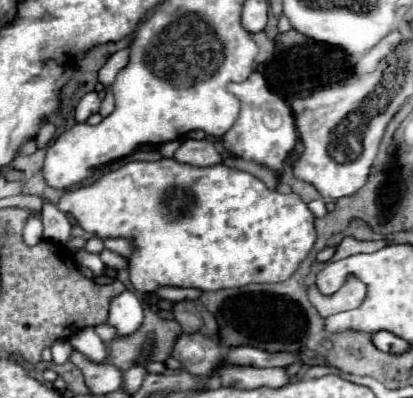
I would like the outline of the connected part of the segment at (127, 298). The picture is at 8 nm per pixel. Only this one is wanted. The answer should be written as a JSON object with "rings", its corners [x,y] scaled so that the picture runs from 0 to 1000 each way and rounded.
{"rings":[[[303,729],[269,759],[264,779],[264,814],[283,824],[288,844],[308,844],[327,834],[346,809],[346,774],[327,739]]]}

